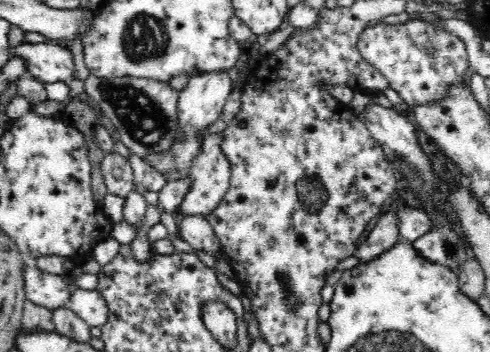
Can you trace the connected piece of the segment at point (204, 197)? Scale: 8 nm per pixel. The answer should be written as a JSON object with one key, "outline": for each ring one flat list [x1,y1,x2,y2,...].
{"outline":[[219,135,206,137,200,144,200,149,191,157,189,167,185,167,187,173,187,193,184,193,177,211,185,218,205,218,213,215,213,212,223,201,225,192,230,183,229,162,222,157,221,150,217,149]]}

